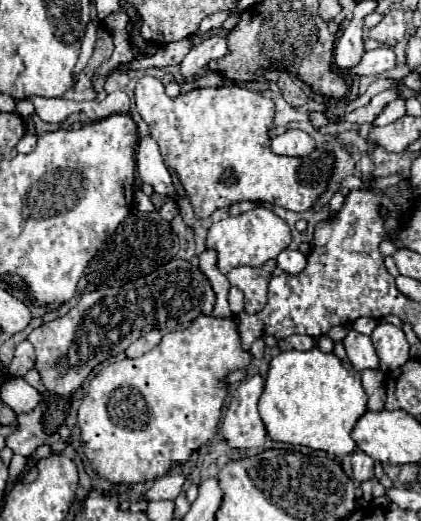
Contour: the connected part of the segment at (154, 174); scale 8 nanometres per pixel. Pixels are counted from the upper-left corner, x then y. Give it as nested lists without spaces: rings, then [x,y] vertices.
[[[141,137],[137,147],[137,171],[143,183],[149,183],[155,193],[163,195],[167,201],[175,201],[175,187],[169,169],[163,163],[159,147],[153,137]]]

